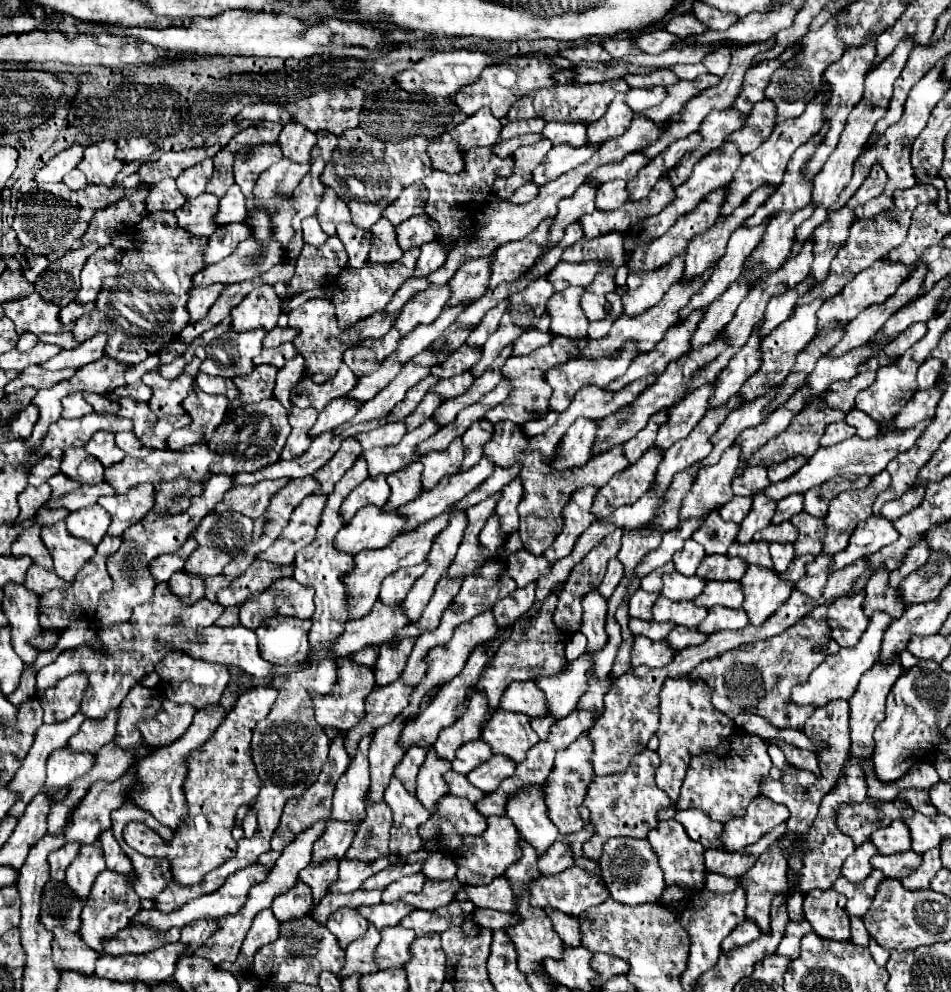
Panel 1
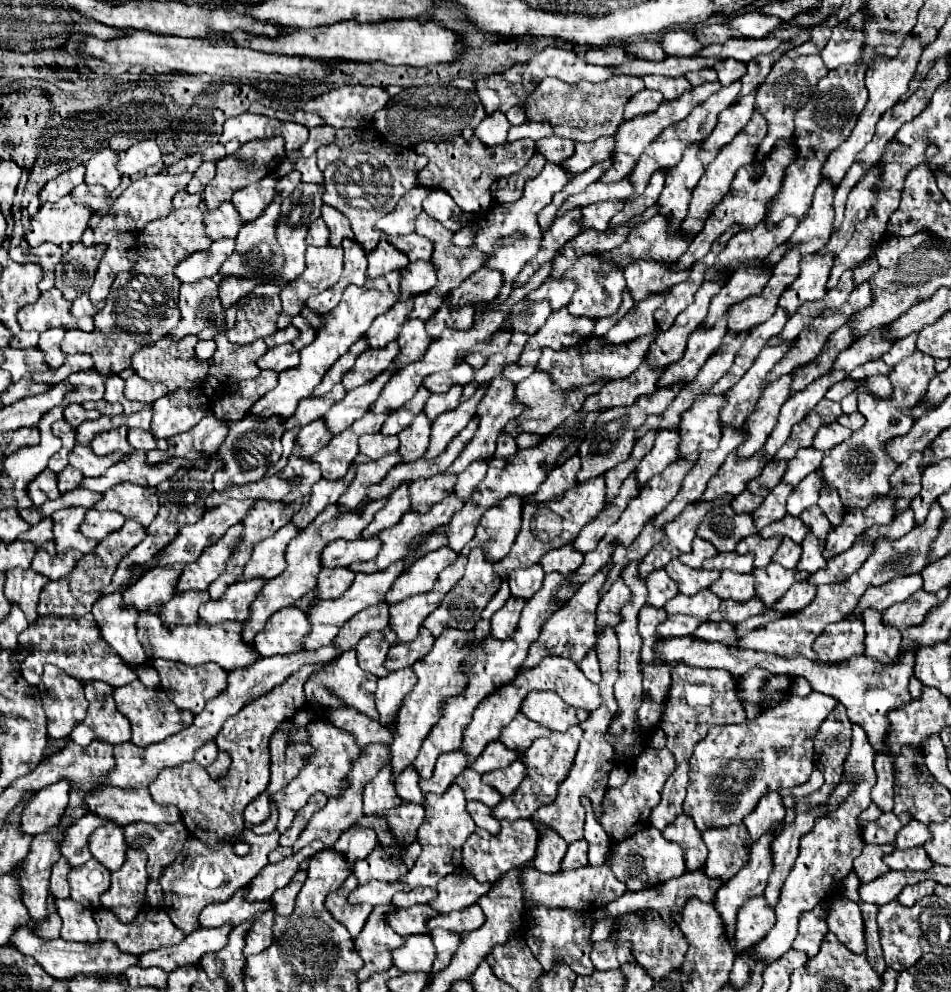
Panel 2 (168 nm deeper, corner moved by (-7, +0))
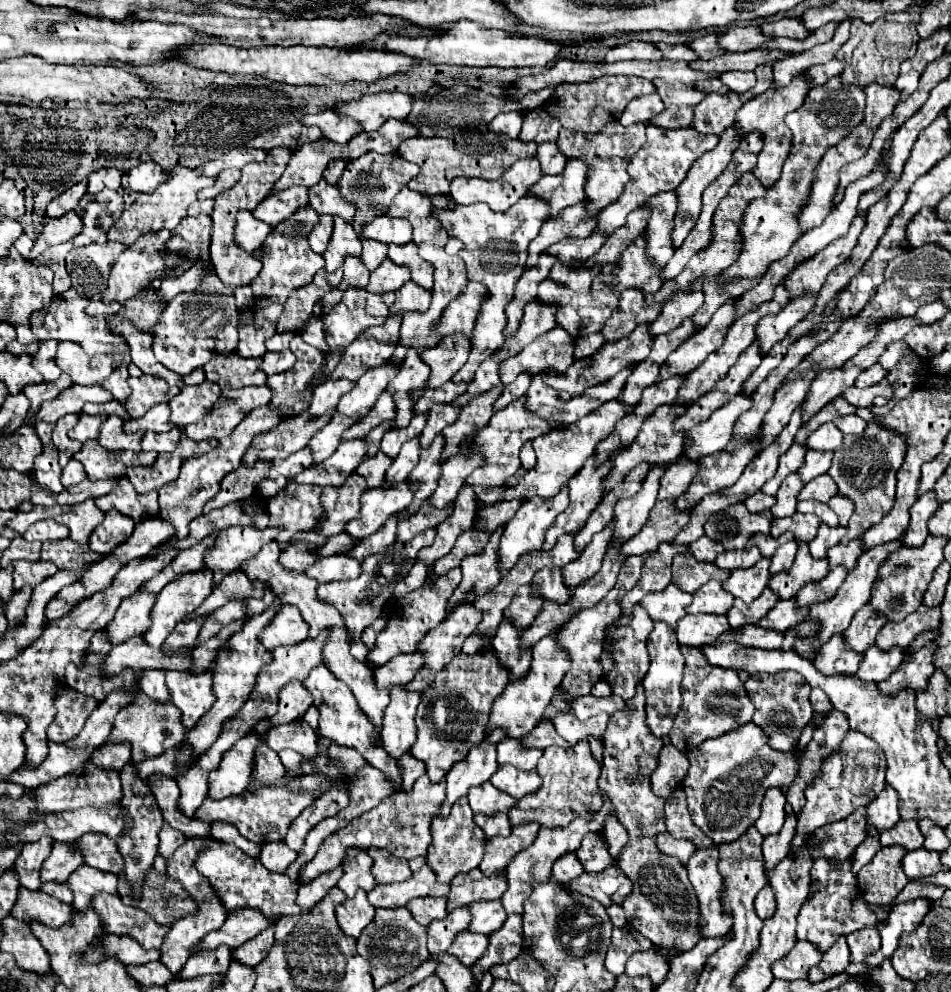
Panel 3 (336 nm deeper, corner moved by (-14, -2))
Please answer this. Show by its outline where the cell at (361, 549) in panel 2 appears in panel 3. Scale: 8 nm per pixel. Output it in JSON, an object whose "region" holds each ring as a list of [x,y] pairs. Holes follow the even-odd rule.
{"region":[[[332,555],[318,559],[312,567],[306,569],[306,575],[316,579],[318,583],[356,579],[360,575],[360,561],[346,555]]]}

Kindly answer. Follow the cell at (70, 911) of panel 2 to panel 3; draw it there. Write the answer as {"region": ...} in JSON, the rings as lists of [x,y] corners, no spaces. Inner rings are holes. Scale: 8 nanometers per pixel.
{"region":[[[22,887],[22,891],[18,891],[18,903],[14,903],[14,911],[10,911],[10,915],[24,923],[36,921],[48,927],[62,927],[64,923],[70,923],[72,911],[74,909],[70,905],[64,905],[42,891],[28,891]]]}

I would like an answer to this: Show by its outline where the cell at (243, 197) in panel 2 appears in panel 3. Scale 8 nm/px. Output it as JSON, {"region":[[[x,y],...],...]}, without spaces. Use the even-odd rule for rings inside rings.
{"region":[[[290,187],[264,199],[254,209],[254,217],[274,227],[282,221],[288,221],[300,207],[308,207],[308,187]]]}

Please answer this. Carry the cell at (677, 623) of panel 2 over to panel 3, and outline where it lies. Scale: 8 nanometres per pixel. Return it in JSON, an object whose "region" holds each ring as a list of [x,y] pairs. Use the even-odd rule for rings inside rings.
{"region":[[[686,615],[678,621],[676,637],[680,645],[704,647],[706,643],[714,643],[716,637],[728,629],[726,615]]]}

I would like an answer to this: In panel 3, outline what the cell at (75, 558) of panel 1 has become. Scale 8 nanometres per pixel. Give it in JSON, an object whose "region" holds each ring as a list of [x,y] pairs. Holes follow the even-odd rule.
{"region":[[[86,499],[78,505],[72,505],[66,513],[60,515],[60,523],[68,525],[70,539],[74,539],[80,545],[88,545],[90,533],[102,523],[104,513],[98,511],[92,499]]]}

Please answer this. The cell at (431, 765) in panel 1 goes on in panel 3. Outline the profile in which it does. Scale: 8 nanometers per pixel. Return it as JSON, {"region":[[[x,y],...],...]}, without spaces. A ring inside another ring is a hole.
{"region":[[[462,797],[458,803],[454,803],[454,807],[446,819],[440,819],[440,817],[432,819],[430,831],[432,831],[432,845],[428,849],[426,861],[434,869],[440,883],[450,883],[458,873],[472,871],[482,861],[486,835],[474,823],[474,813],[472,813],[466,797]]]}

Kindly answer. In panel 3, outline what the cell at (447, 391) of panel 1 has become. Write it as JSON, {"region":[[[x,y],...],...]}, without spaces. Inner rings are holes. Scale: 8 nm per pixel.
{"region":[[[434,405],[428,413],[428,423],[420,435],[422,439],[422,447],[428,447],[432,443],[432,439],[446,427],[446,425],[452,425],[458,417],[458,407],[454,405]]]}

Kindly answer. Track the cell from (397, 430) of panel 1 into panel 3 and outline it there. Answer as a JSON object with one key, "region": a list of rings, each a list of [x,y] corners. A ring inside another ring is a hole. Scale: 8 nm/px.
{"region":[[[378,451],[374,457],[364,459],[364,461],[360,463],[358,469],[356,469],[356,473],[366,479],[368,489],[376,489],[376,487],[382,487],[384,475],[386,475],[390,463],[392,463],[392,459],[386,457],[382,451]]]}

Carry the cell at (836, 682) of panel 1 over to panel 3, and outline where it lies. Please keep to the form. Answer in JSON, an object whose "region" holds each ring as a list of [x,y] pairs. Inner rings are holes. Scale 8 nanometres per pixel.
{"region":[[[754,723],[736,727],[718,739],[706,739],[702,747],[688,753],[690,769],[682,779],[682,789],[688,797],[688,811],[694,825],[702,829],[714,845],[736,841],[760,815],[760,803],[770,787],[790,783],[798,775],[800,757],[792,757],[794,751],[780,753],[768,745],[766,735]]]}

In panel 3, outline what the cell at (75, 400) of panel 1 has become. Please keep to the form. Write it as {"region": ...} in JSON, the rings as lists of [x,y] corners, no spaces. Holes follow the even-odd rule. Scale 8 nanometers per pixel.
{"region":[[[80,415],[78,423],[74,429],[68,431],[68,437],[74,439],[74,441],[90,441],[90,439],[98,439],[98,431],[100,431],[100,425],[106,421],[108,417],[106,415]]]}

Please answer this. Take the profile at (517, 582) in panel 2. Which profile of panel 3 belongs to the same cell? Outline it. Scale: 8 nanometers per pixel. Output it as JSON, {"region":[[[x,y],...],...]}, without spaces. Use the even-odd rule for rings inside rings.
{"region":[[[531,585],[521,587],[521,594],[514,595],[510,605],[504,611],[504,617],[514,623],[514,627],[530,627],[530,623],[536,617],[536,611],[542,607],[542,599],[534,597],[531,592]]]}

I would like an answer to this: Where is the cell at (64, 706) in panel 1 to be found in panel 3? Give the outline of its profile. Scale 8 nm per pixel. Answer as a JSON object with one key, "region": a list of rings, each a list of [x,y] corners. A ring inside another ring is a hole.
{"region":[[[60,685],[56,699],[58,715],[54,723],[48,727],[48,739],[54,743],[66,743],[78,737],[78,731],[82,731],[88,715],[96,707],[96,701],[90,697],[82,697],[74,689],[64,689]]]}

